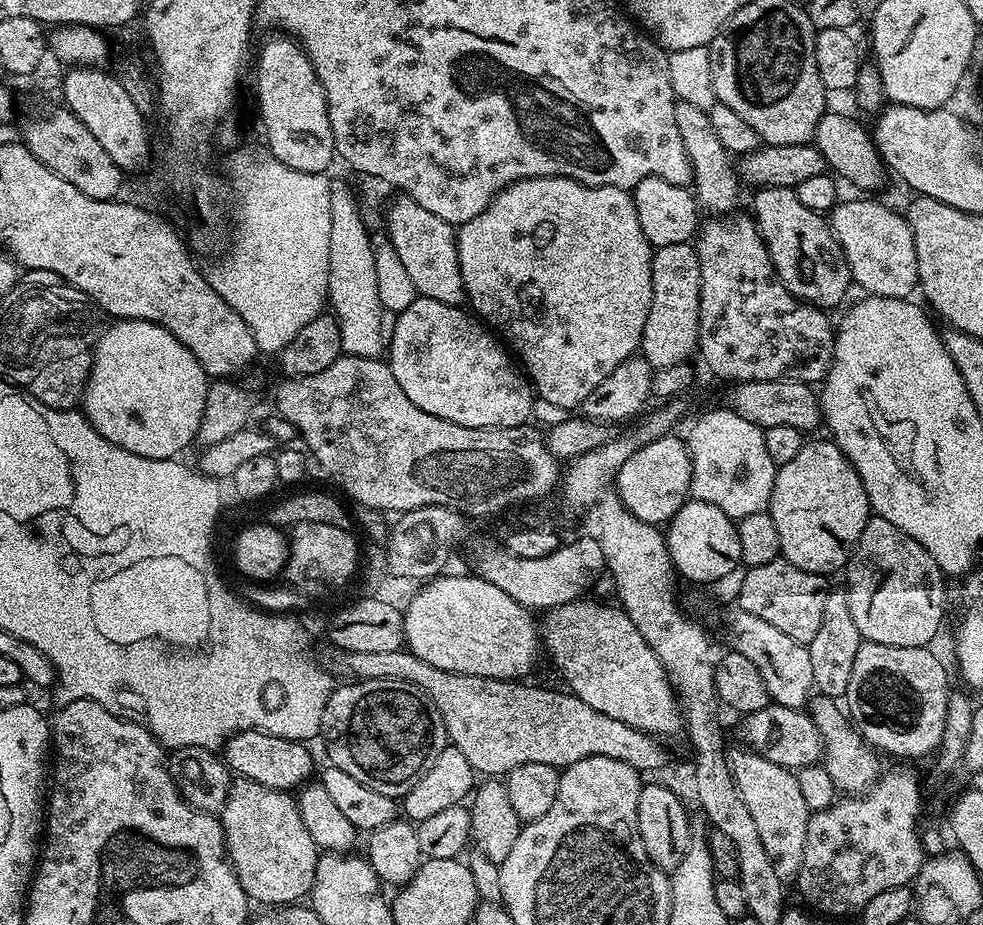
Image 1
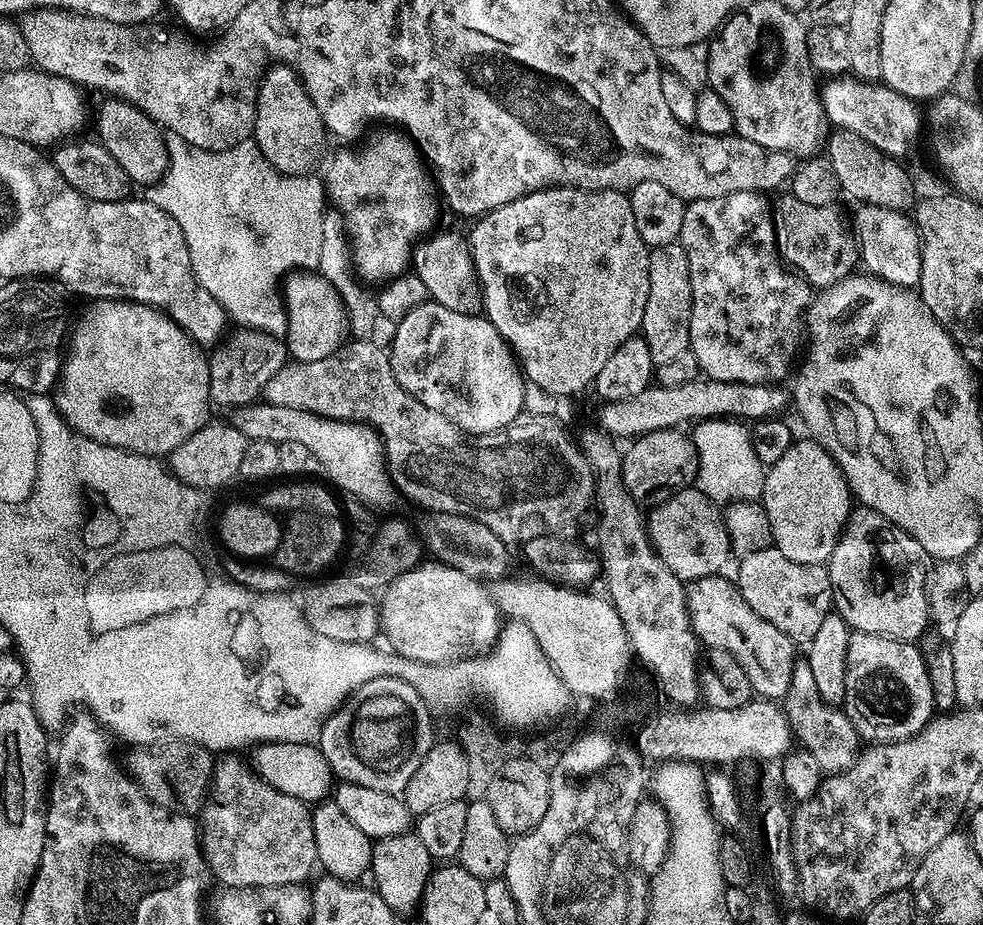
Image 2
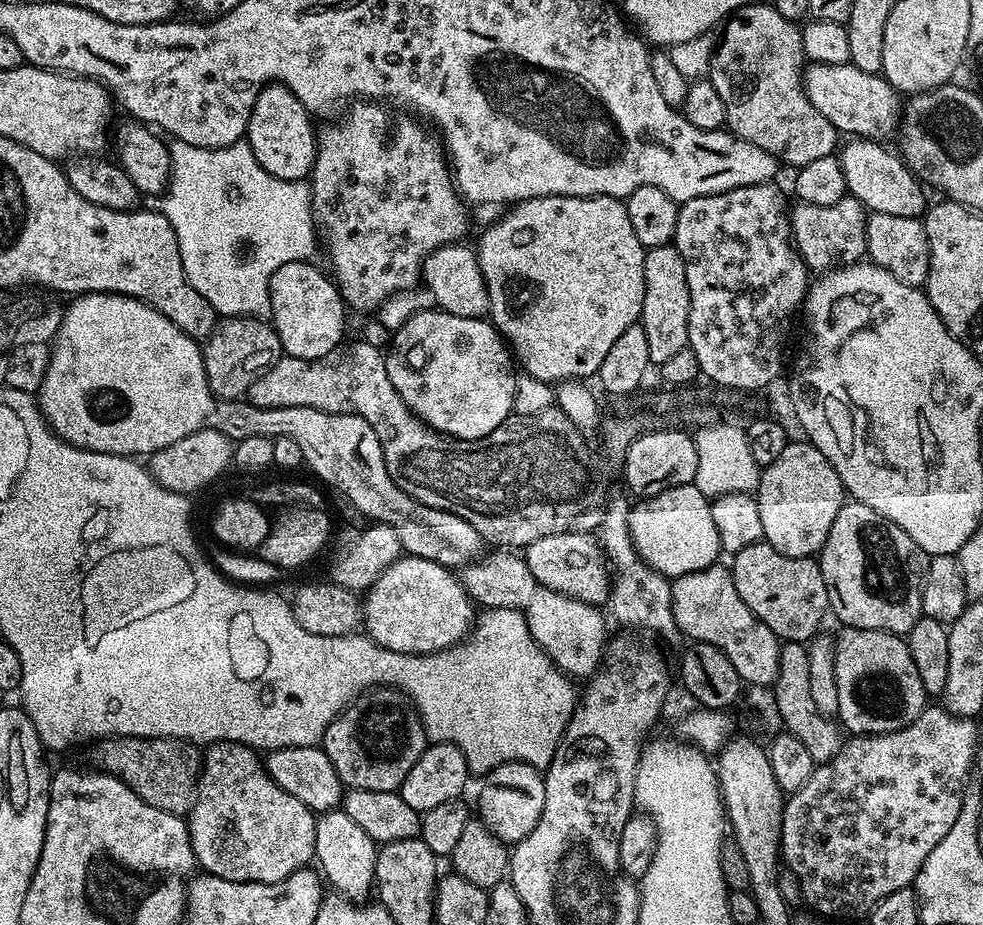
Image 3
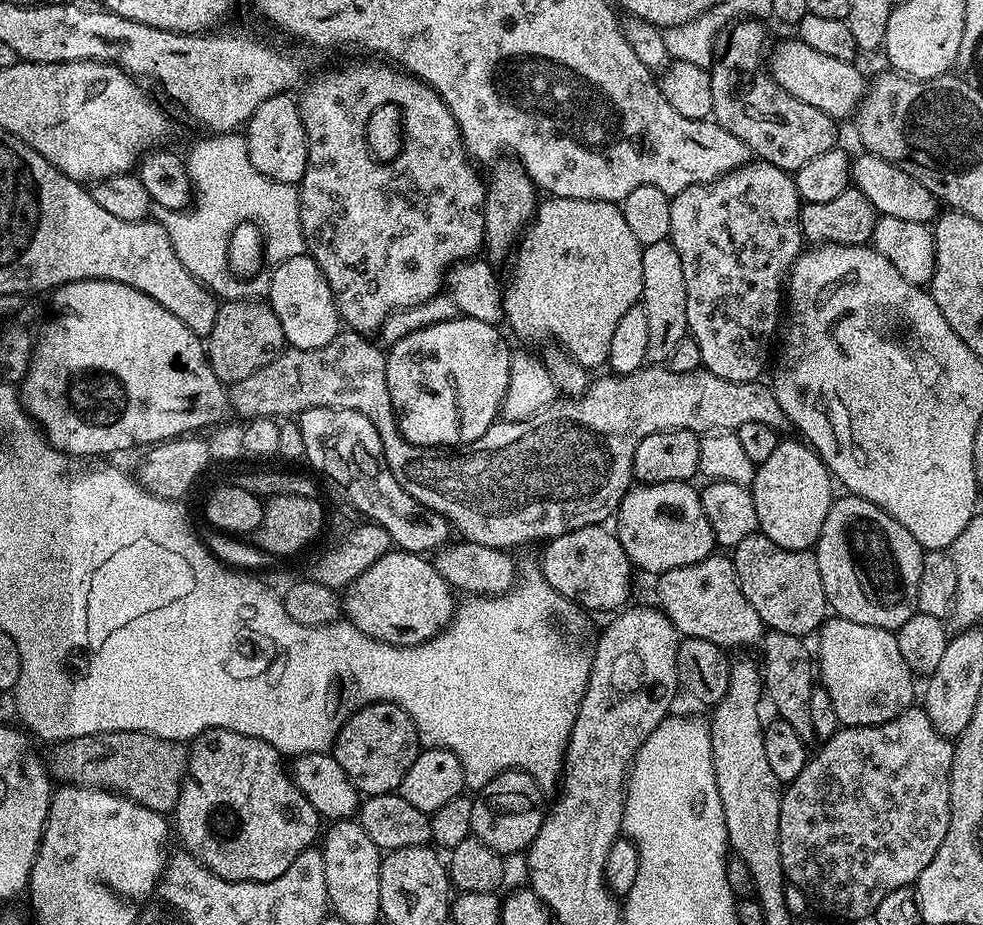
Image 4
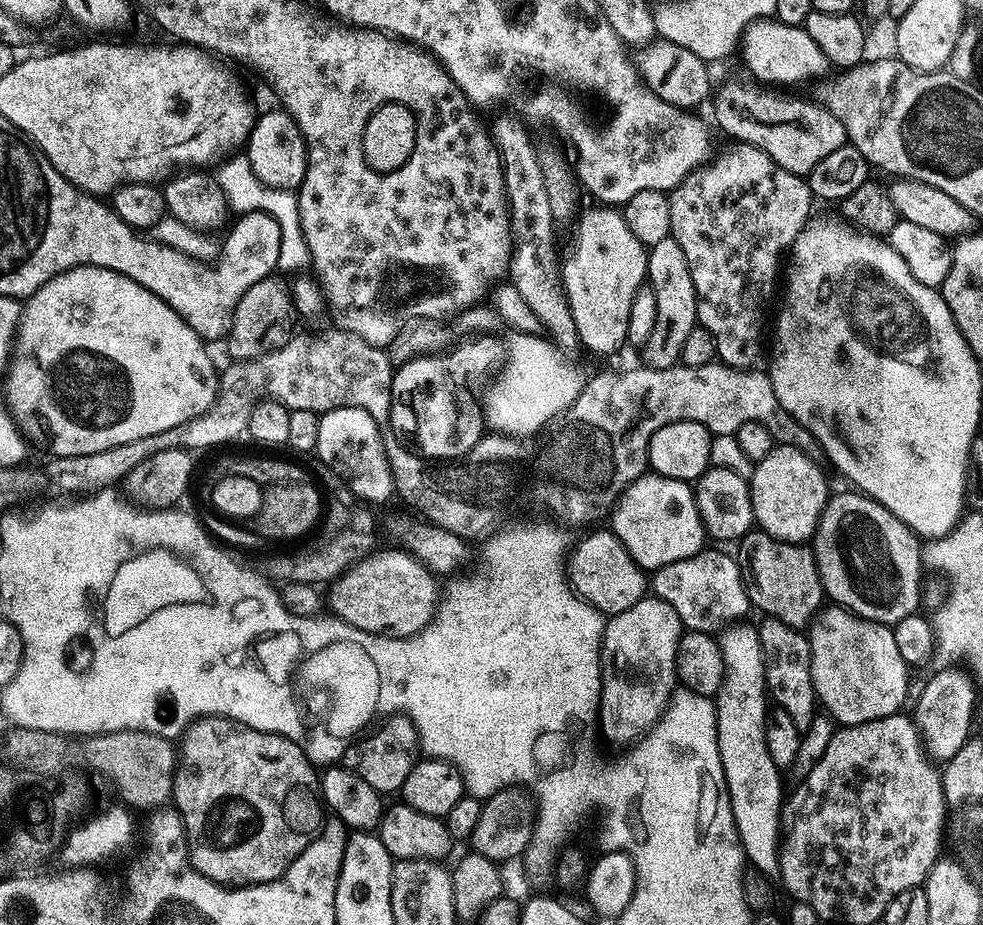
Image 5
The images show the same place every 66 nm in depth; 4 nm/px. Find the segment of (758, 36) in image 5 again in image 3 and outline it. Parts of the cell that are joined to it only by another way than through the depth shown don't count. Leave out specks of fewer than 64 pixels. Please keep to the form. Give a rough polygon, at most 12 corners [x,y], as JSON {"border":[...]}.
{"border":[[806,68],[810,102],[852,138],[888,142],[900,100],[883,75]]}

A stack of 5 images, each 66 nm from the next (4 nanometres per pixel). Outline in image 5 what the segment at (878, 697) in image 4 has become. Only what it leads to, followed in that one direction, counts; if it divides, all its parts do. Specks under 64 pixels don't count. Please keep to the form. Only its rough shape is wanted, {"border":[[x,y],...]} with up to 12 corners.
{"border":[[839,606],[807,629],[816,699],[837,725],[903,709],[889,625]]}

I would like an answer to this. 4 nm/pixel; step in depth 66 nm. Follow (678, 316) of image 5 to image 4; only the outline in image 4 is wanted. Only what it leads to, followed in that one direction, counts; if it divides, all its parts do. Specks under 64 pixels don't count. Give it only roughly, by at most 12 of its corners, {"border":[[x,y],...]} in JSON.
{"border":[[671,239],[645,244],[647,363],[689,335],[686,278]]}

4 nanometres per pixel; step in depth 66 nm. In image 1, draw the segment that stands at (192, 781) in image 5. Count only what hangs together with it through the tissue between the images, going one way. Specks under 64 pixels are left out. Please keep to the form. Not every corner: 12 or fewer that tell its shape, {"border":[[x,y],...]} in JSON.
{"border":[[233,779],[218,819],[249,901],[311,893],[318,849],[295,799]]}

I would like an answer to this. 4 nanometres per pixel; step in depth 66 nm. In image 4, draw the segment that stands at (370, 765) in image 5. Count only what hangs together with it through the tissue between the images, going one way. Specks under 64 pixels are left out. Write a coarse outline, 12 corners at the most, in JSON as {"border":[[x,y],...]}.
{"border":[[396,704],[358,708],[334,755],[365,797],[395,793],[422,750]]}

